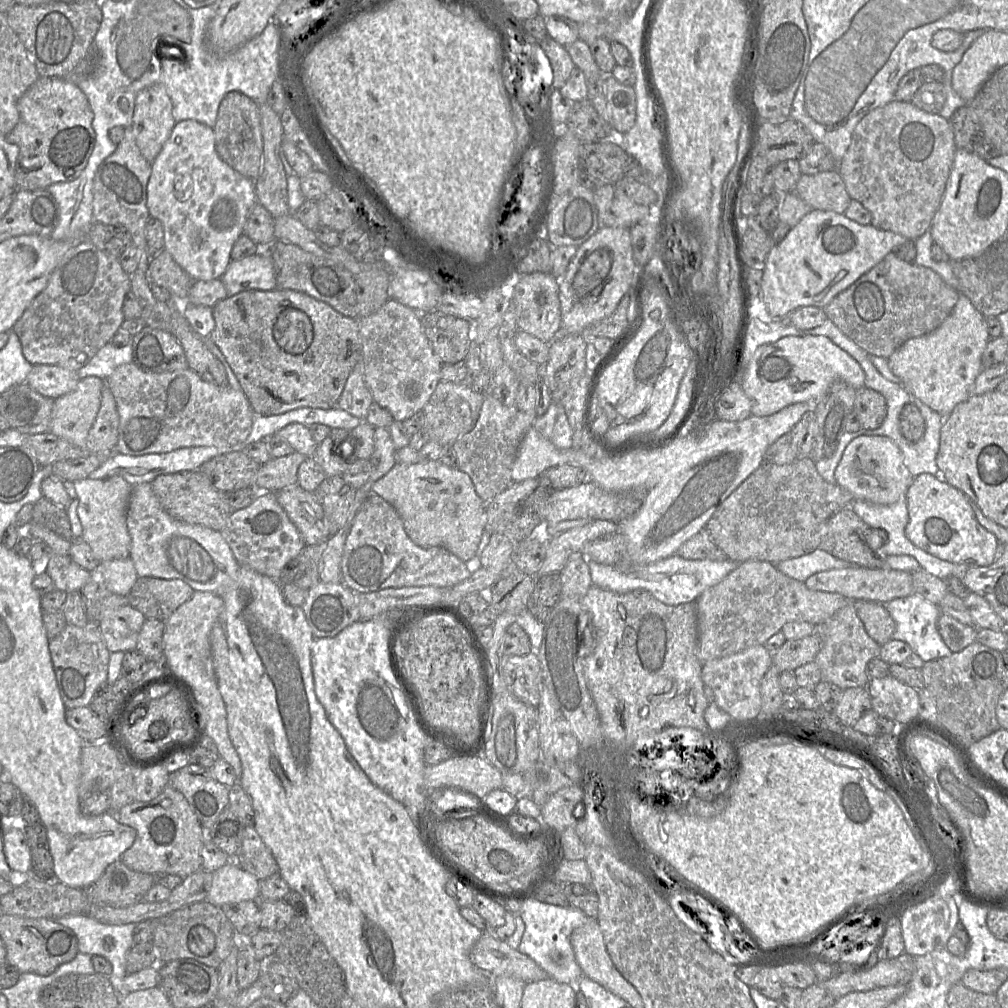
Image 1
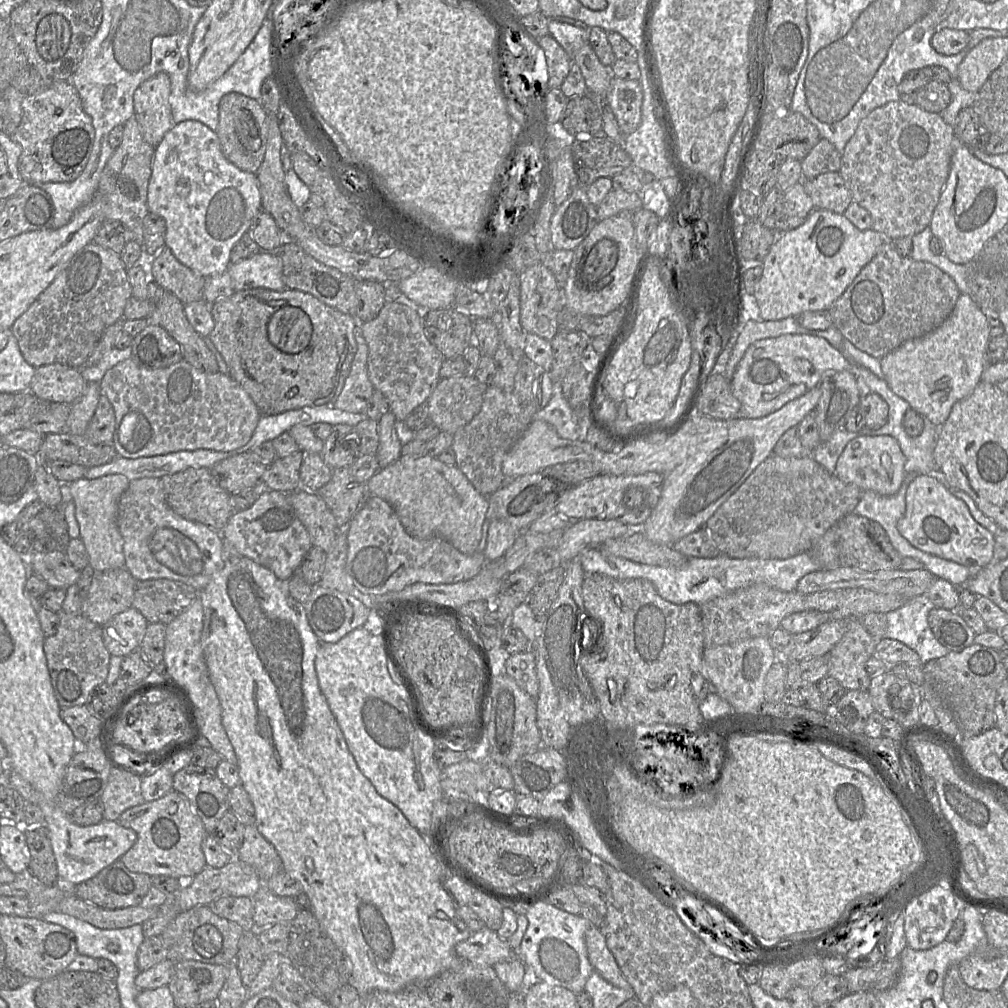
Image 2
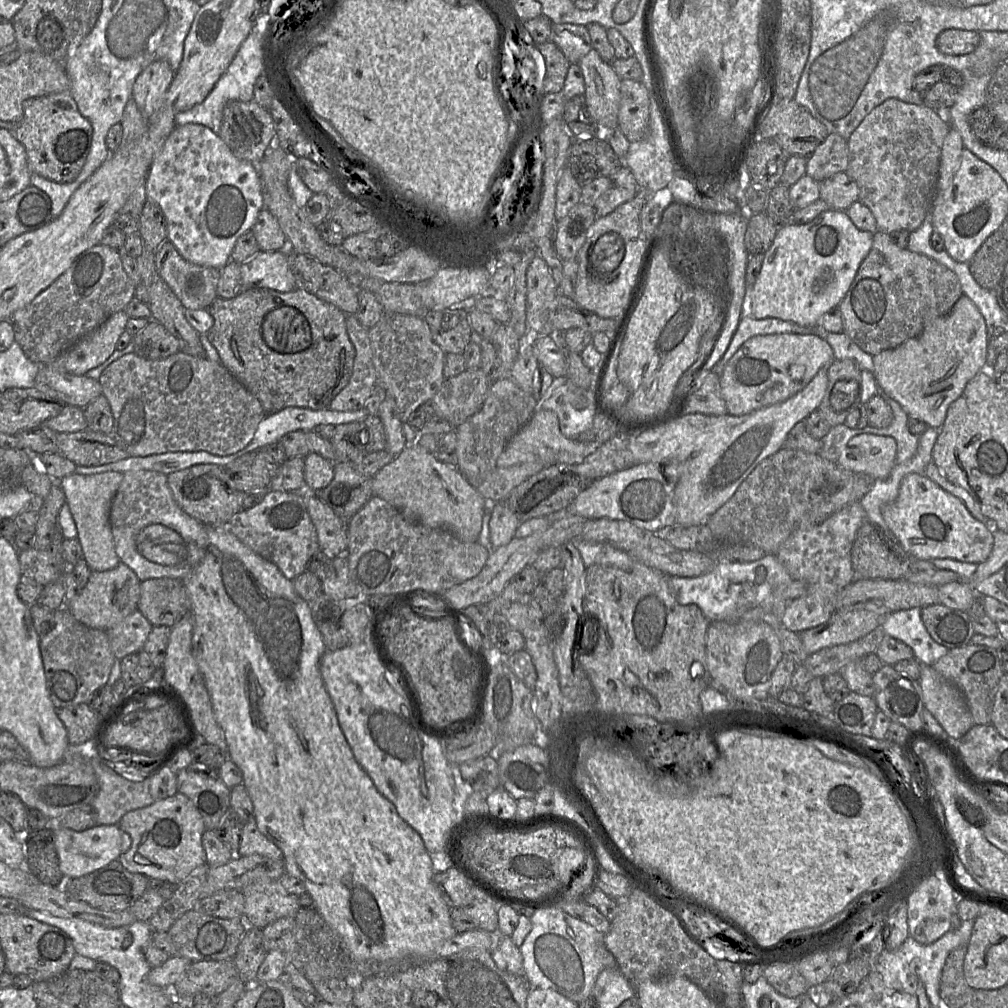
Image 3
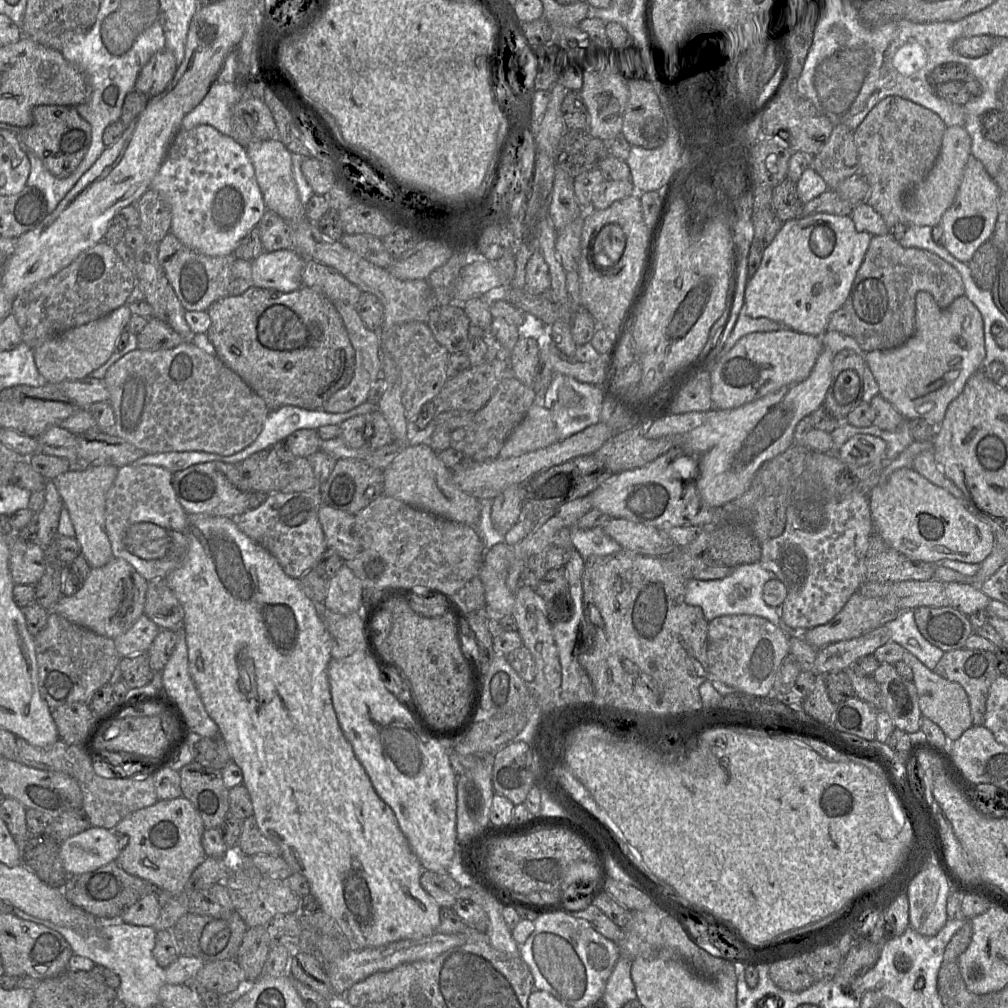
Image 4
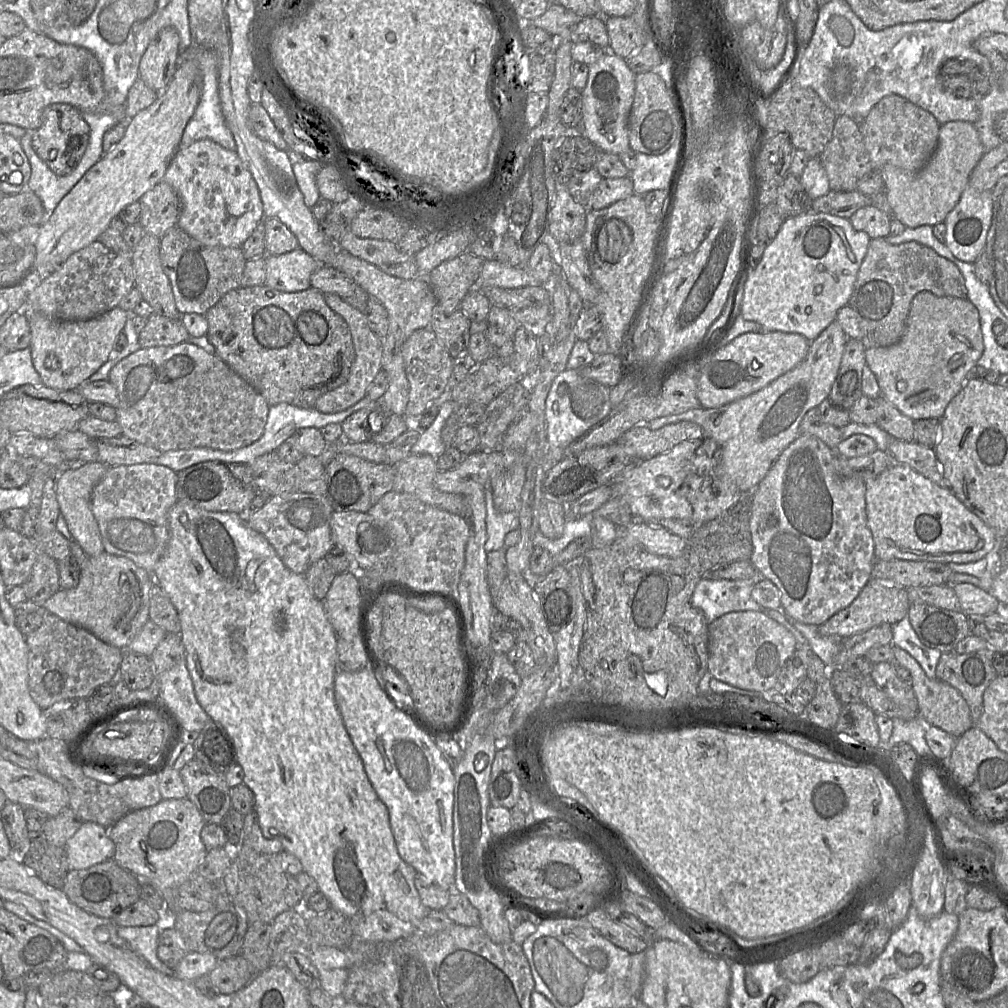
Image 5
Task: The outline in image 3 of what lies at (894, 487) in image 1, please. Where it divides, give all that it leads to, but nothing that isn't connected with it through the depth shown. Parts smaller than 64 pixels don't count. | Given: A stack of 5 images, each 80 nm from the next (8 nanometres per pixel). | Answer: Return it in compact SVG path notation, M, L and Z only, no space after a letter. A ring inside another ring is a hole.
M861 434L851 438L837 463L844 469L863 473L874 480L887 478L896 465L897 444L889 436Z

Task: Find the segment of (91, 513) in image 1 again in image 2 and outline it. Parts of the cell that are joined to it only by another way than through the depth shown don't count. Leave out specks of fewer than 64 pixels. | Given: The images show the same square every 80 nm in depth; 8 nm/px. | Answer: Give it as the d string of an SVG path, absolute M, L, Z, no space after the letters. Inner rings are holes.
M111 474L94 479L83 477L69 483L79 525L79 538L88 553L89 566L97 573L123 568L125 565L123 539L117 527L117 507L129 482L123 474Z

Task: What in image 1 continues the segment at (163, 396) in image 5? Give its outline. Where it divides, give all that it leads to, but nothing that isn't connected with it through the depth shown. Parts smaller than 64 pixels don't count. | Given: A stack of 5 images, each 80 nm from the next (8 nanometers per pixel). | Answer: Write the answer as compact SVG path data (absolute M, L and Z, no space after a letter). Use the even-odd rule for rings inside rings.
M128 363L104 381L115 398L120 419L114 452L141 456L185 447L224 447L243 442L251 432L255 413L244 392L209 383L190 368L146 373Z

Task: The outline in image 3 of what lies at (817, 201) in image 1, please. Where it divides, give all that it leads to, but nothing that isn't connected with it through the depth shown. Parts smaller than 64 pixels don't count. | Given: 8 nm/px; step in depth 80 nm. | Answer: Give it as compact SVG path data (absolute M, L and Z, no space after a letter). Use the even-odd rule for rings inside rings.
M845 172L819 182L820 199L825 201L830 209L846 211L859 199L859 187L857 183Z

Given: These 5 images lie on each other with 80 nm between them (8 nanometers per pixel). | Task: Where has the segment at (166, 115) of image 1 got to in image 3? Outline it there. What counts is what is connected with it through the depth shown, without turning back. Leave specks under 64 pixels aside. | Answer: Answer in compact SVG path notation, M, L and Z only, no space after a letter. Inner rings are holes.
M157 60L137 76L133 85L132 98L146 120L162 106L174 73L167 61Z

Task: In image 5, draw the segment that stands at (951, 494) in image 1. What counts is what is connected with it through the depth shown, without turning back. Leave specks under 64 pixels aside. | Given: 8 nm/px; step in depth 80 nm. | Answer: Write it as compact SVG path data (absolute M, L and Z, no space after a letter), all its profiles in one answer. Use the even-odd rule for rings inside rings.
M893 463L881 474L868 480L865 483L866 487L866 513L867 523L872 532L874 540L875 559L891 560L891 559L904 559L912 561L937 561L943 563L955 562L955 563L967 563L975 562L983 557L990 557L994 553L994 547L996 542L996 536L991 527L989 527L980 517L970 511L953 493L949 487L942 487L937 483L929 480L919 472L912 469L907 464Z

